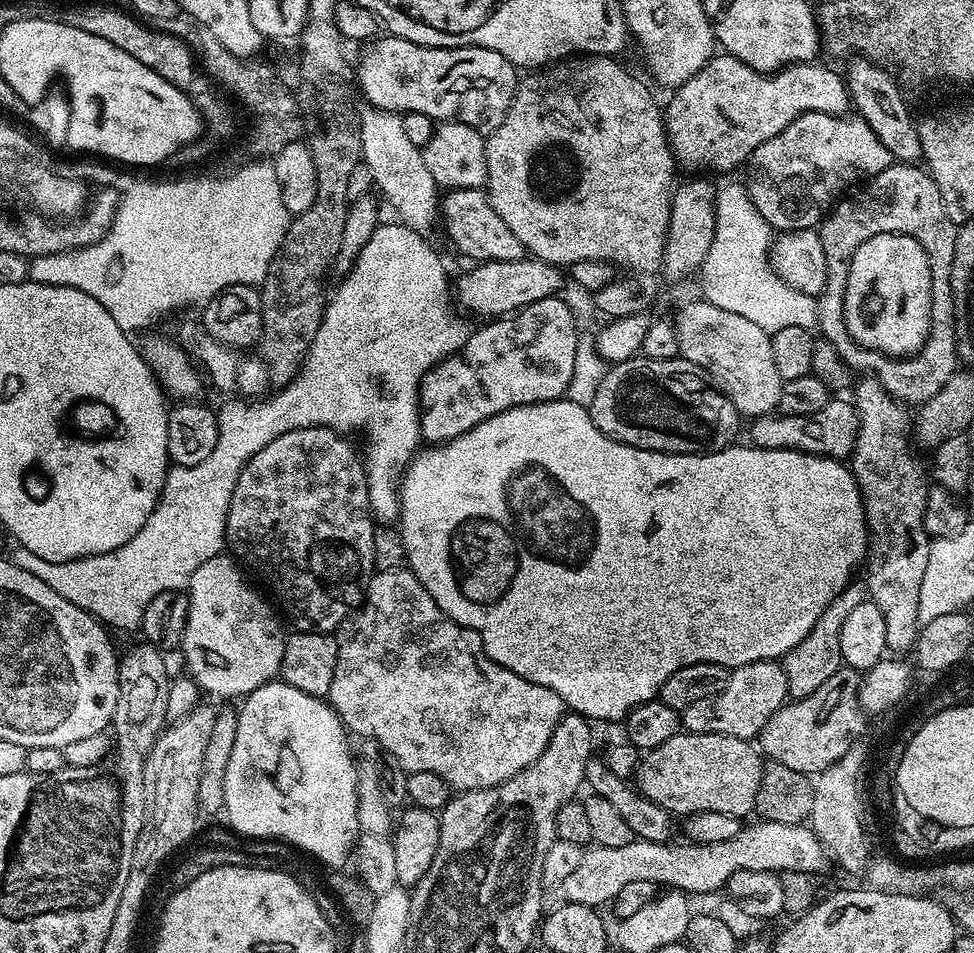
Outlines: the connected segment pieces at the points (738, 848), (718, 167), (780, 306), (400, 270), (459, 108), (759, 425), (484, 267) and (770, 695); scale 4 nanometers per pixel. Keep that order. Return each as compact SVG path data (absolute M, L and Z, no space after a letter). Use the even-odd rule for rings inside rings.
M769 820L742 826L733 838L723 842L694 844L683 842L656 843L633 838L625 846L591 845L582 859L556 887L559 899L565 903L601 907L614 900L631 882L654 882L685 894L708 894L727 885L729 875L738 870L766 870L777 874L786 871L819 873L826 855L813 829L806 824L774 823Z
M727 54L713 55L696 76L678 85L672 96L662 108L664 129L668 135L668 144L676 157L677 165L688 168L713 168L716 172L728 172L739 164L747 165L754 150L770 138L782 134L790 122L794 122L807 112L821 112L838 116L847 113L850 108L849 90L845 77L832 68L823 68L820 62L807 64L789 64L771 74L765 74L746 66L738 58Z
M743 183L721 187L716 194L715 206L714 242L707 260L698 269L703 299L714 306L722 306L722 310L742 314L742 318L754 322L754 326L762 326L762 330L770 334L786 326L815 329L817 297L807 296L787 285L772 269L769 251L774 232L768 227L766 218L758 214L748 197L747 187Z
M399 222L391 223L381 223L374 234L370 234L370 242L362 246L347 276L339 281L336 293L333 296L331 293L324 306L318 334L314 334L314 342L308 347L308 355L296 377L283 385L277 396L269 395L255 402L244 398L225 399L228 401L216 412L218 442L214 451L203 462L198 462L198 466L169 467L160 500L150 518L146 518L146 526L142 526L130 542L106 554L66 562L46 562L46 558L38 558L38 554L30 554L30 550L16 546L10 553L12 563L26 570L26 574L34 574L34 578L46 582L54 594L62 594L66 602L86 610L109 629L139 629L142 614L146 614L146 606L150 606L151 600L163 592L183 589L198 566L225 551L224 531L232 491L246 462L250 462L262 446L270 446L274 438L303 428L334 428L341 434L352 434L355 428L361 428L368 435L368 456L366 452L363 461L364 471L368 474L368 505L372 519L380 526L395 525L400 519L398 469L412 459L422 444L420 384L434 365L455 356L463 348L470 327L448 305L450 276L448 280L443 258L424 241L427 240L425 233L415 232Z
M391 34L377 39L360 60L354 76L373 108L403 114L426 114L437 122L465 124L491 134L502 126L518 83L515 64L485 48L428 48Z
M844 398L829 399L826 406L808 412L805 416L791 414L769 414L757 416L748 428L747 443L754 448L782 450L797 448L799 452L809 452L815 456L829 456L835 460L851 457L856 441L856 406Z
M525 258L514 262L498 262L486 260L477 263L469 272L455 277L454 292L468 308L477 308L484 318L500 318L525 308L527 304L538 302L542 298L560 296L563 293L566 276L555 264L547 264L544 260Z
M780 660L750 662L746 666L731 669L726 687L718 690L718 694L710 694L710 698L698 698L698 702L683 709L682 728L686 732L730 734L730 738L755 741L760 731L770 722L771 716L788 699L786 674Z

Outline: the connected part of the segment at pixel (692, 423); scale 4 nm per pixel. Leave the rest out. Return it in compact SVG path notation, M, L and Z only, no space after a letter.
M637 354L630 360L611 365L605 371L598 394L594 394L594 402L587 405L587 410L594 426L620 444L655 452L721 452L735 441L732 439L740 428L742 417L729 396L711 383L708 385L700 381L708 379L708 372L689 360L651 360L648 356Z

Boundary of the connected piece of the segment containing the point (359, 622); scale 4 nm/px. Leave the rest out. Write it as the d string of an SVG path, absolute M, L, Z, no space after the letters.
M407 567L395 568L389 572L377 571L368 582L363 604L355 615L341 622L334 635L338 646L338 662L334 666L334 682L330 682L326 699L340 715L340 721L344 723L345 729L352 734L357 732L364 740L375 740L383 751L394 754L394 758L405 772L430 770L430 774L438 774L438 778L445 780L448 787L457 793L498 786L514 778L520 770L530 766L542 754L542 750L546 750L554 730L560 724L560 719L566 715L566 706L562 698L554 694L554 690L538 686L534 682L526 682L526 678L518 678L518 674L506 670L506 666L498 666L498 662L494 662L494 658L486 654L482 638L477 632L449 618L440 609L438 602L430 598L422 581Z

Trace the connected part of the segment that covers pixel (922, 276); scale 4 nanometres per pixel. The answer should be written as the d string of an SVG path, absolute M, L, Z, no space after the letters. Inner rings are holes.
M876 234L858 246L851 260L844 299L847 332L861 347L885 356L914 356L924 347L932 328L932 292L932 271L921 243L910 235Z

